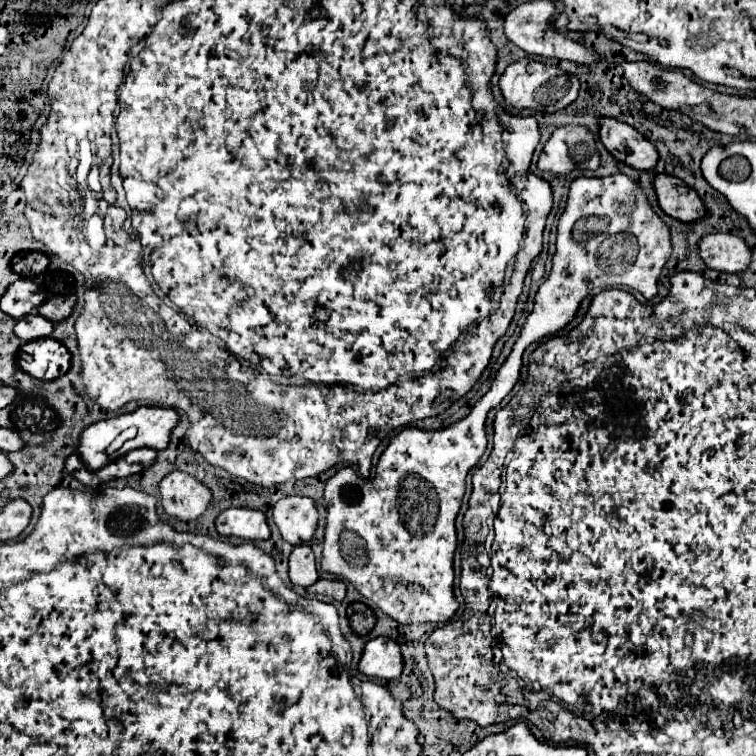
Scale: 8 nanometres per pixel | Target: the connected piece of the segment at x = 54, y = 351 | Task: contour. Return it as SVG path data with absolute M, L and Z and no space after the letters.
M52 337L24 343L16 353L16 365L34 379L52 381L70 369L70 353Z

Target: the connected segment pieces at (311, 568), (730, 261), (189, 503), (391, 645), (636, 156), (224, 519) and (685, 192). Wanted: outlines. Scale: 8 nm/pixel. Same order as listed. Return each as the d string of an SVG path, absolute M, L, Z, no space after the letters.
M308 545L294 547L290 555L290 581L298 587L310 587L318 581L318 571L314 565L314 553Z
M712 233L698 243L700 259L710 267L726 273L740 273L750 263L748 245L732 233Z
M184 471L168 473L158 489L164 511L180 521L198 519L212 499L210 489Z
M388 637L370 639L364 645L362 657L358 661L358 671L366 677L396 679L402 673L402 655L398 645Z
M600 117L598 125L600 125L600 141L618 161L642 171L650 171L656 167L658 153L654 145L634 127L614 117Z
M232 507L218 515L216 531L224 537L238 537L244 541L262 541L270 537L266 515L262 511Z
M654 173L654 191L658 197L660 209L678 221L690 223L706 215L706 209L700 197L696 195L696 191L676 177Z

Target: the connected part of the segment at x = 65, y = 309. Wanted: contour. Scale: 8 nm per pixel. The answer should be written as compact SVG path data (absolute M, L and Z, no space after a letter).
M70 295L70 297L50 297L46 299L40 307L38 307L38 313L42 317L46 317L48 321L62 321L66 319L70 313L72 313L72 307L76 303L76 297Z

